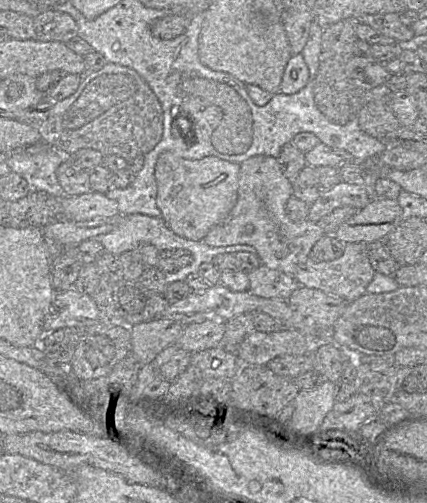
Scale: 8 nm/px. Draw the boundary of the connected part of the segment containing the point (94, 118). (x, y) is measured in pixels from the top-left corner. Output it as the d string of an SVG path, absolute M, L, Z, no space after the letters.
M109 62L100 70L83 74L72 95L59 101L45 99L16 120L36 129L41 141L58 153L91 148L125 160L151 151L163 134L163 110L152 89L135 70Z

